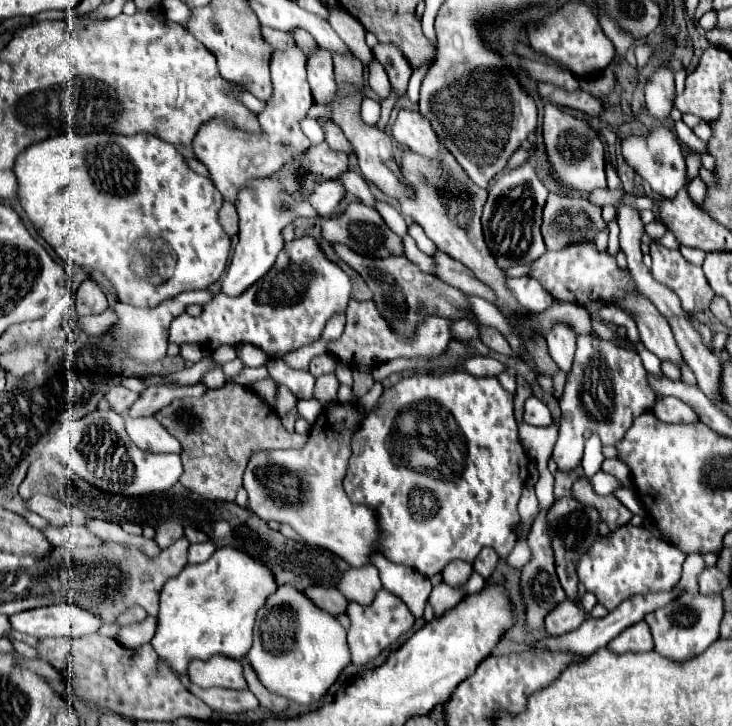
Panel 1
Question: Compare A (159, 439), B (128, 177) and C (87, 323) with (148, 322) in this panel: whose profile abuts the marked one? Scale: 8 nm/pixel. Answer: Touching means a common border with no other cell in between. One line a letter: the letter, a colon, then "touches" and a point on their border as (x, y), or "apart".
A: apart
B: touches (160, 302)
C: touches (111, 323)

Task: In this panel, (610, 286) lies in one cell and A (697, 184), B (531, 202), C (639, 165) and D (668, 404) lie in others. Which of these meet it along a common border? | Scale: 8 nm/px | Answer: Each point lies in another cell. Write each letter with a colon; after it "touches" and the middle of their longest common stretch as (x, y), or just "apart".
A: apart
B: touches (537, 258)
C: apart
D: apart

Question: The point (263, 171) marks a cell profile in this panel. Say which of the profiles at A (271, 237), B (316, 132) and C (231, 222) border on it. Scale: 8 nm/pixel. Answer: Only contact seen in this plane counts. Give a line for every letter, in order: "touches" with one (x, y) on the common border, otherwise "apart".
A: touches (247, 183)
B: touches (303, 132)
C: touches (228, 201)

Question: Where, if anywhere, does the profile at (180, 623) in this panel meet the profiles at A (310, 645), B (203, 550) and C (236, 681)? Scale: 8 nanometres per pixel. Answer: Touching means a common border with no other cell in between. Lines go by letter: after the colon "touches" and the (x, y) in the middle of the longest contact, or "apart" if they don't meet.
A: touches (256, 616)
B: touches (203, 562)
C: touches (210, 657)

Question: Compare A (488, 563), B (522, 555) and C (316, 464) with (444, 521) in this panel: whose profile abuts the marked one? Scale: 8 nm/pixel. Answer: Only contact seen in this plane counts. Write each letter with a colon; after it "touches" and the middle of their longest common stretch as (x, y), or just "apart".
A: touches (484, 548)
B: touches (512, 550)
C: touches (347, 495)

